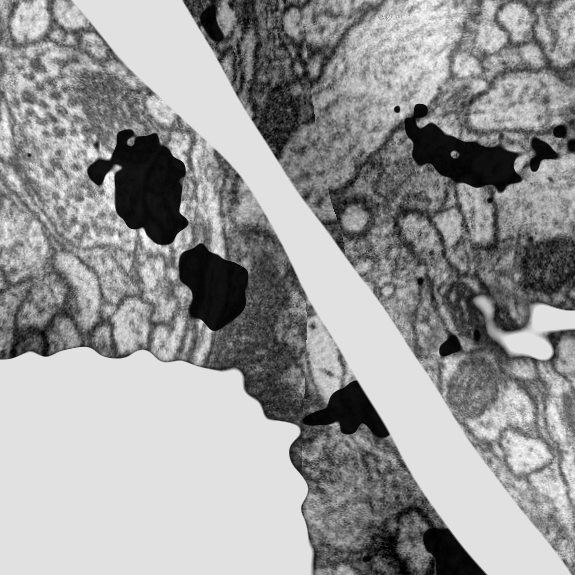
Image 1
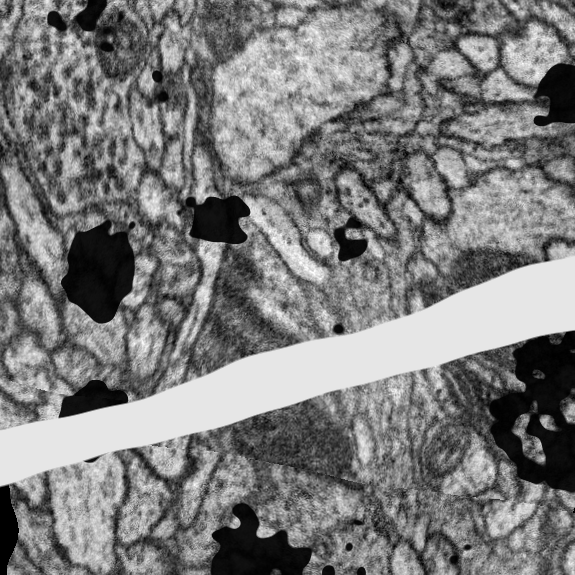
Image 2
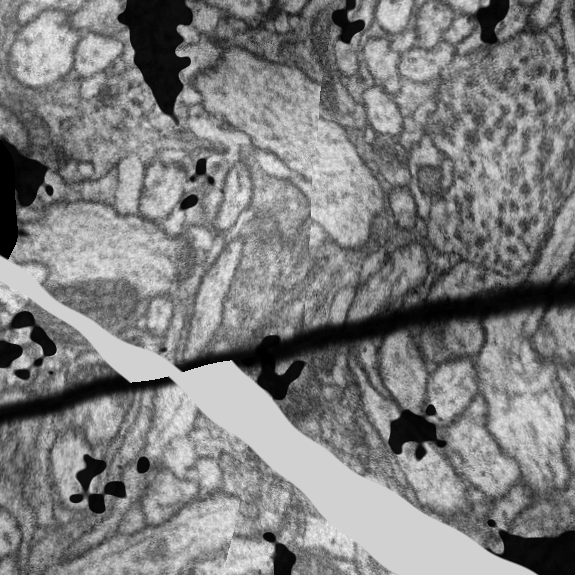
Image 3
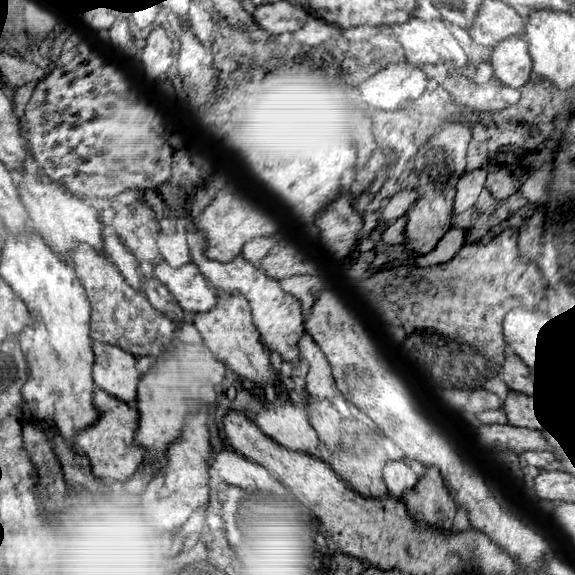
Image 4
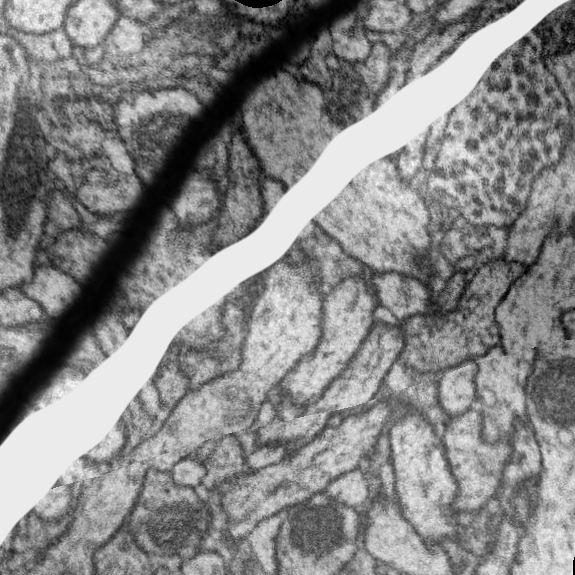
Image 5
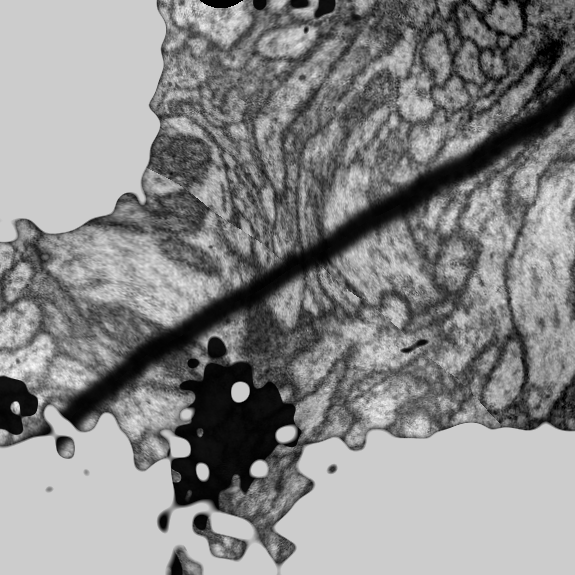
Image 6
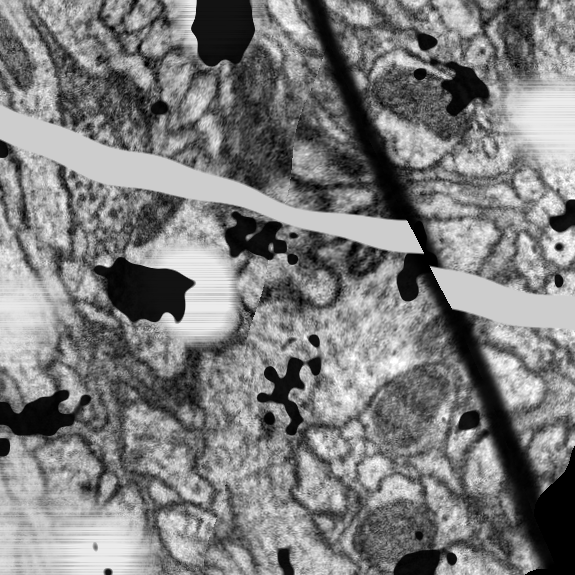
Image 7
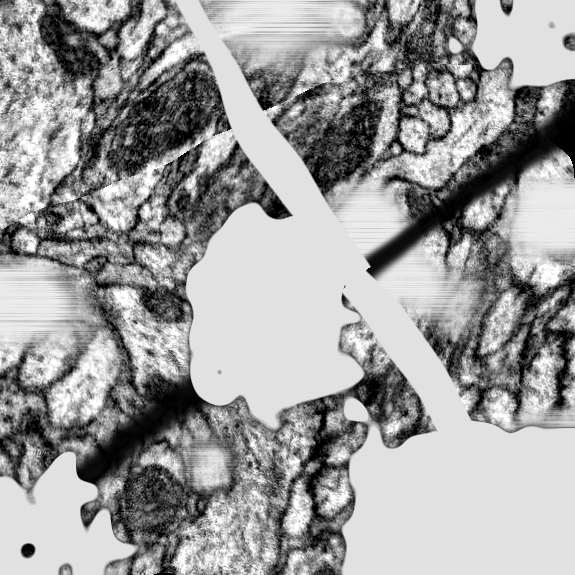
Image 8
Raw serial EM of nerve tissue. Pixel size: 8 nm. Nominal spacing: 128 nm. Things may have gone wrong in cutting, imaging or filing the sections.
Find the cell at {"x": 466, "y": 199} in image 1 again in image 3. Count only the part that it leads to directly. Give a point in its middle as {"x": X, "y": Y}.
{"x": 161, "y": 194}

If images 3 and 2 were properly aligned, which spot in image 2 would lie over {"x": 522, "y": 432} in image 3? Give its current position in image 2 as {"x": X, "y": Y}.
{"x": 91, "y": 485}

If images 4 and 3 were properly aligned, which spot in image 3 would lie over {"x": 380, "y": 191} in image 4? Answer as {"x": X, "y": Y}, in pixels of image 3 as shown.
{"x": 220, "y": 137}

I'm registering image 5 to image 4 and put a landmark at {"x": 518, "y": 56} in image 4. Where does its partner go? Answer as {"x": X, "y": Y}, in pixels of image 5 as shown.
{"x": 78, "y": 22}

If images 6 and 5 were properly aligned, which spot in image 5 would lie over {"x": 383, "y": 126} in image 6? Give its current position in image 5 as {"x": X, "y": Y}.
{"x": 326, "y": 59}

